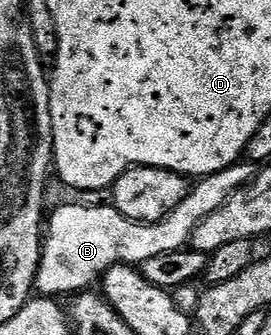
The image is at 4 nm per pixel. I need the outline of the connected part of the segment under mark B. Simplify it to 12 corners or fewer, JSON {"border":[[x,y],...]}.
{"border":[[248,163],[198,179],[153,224],[115,206],[52,213],[36,291],[81,294],[117,264],[182,251],[250,183]]}

